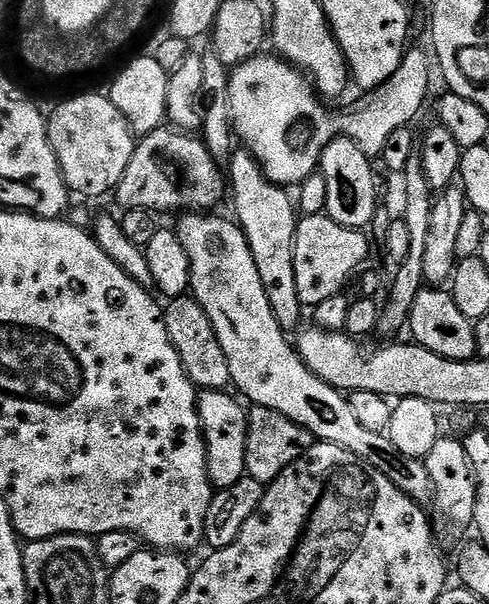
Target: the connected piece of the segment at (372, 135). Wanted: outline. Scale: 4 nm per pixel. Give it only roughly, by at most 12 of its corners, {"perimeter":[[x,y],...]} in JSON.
{"perimeter":[[426,49],[346,110],[359,150],[380,157],[429,96]]}

